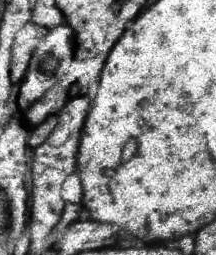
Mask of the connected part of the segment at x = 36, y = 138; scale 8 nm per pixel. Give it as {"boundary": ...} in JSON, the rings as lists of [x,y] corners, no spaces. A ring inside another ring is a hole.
{"boundary":[[[53,115],[53,117],[47,117],[41,125],[33,127],[33,131],[31,131],[29,137],[27,137],[29,147],[39,147],[39,145],[43,145],[43,143],[47,141],[47,137],[51,135],[51,131],[55,129],[55,125],[57,125],[57,117]]]}

